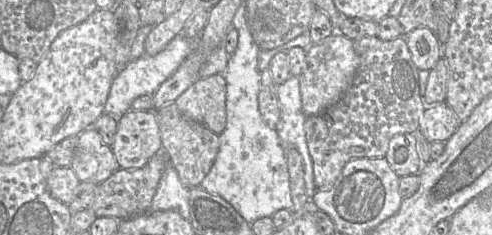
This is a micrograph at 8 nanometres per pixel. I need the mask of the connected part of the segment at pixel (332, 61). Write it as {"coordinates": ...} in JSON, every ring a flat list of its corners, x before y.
{"coordinates":[[335,32,307,48,306,68,299,77,302,106,307,116,318,115,335,105,351,87,359,67,354,41]]}

